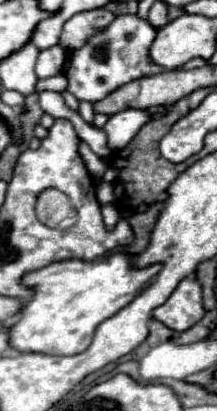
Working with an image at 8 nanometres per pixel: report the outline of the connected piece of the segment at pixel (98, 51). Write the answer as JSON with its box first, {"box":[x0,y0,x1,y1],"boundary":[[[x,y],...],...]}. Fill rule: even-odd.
{"box":[65,17,163,103],"boundary":[[[115,17],[111,25],[91,35],[81,49],[71,51],[71,63],[65,71],[65,77],[69,81],[67,91],[71,91],[77,99],[97,103],[103,97],[107,97],[113,89],[129,81],[163,71],[159,65],[153,65],[153,59],[149,57],[149,45],[153,43],[155,35],[157,31],[145,19]]]}

